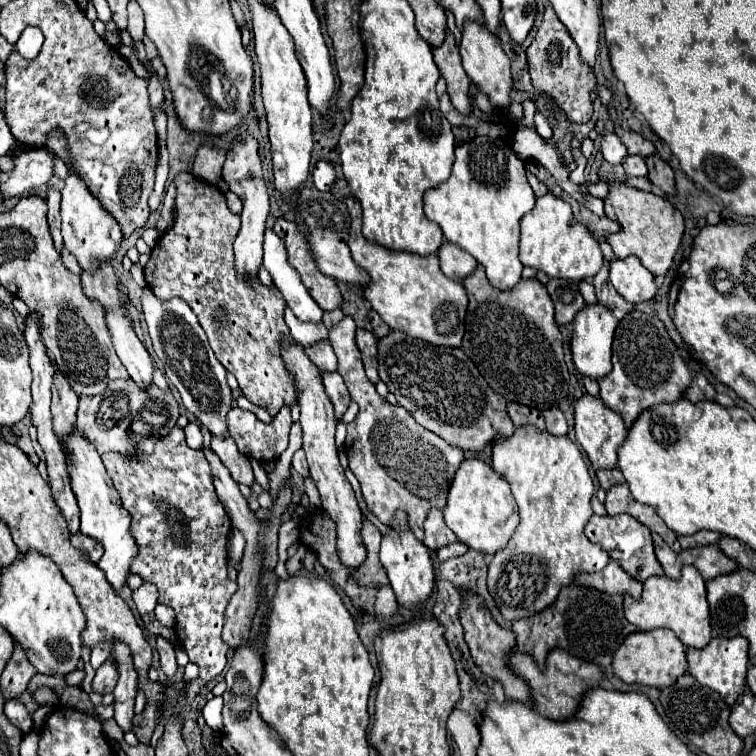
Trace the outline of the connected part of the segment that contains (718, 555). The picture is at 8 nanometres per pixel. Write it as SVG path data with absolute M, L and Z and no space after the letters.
M713 545L711 547L701 547L699 557L695 559L695 567L699 569L699 573L705 581L711 581L717 575L731 573L731 571L739 569L737 563L733 563L729 557L723 555L723 551L719 547L713 547Z

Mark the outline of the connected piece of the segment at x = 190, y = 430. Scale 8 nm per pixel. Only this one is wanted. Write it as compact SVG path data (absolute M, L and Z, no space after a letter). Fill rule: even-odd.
M191 421L185 427L185 437L187 437L187 445L191 449L201 449L201 445L203 445L203 433L201 433L201 429L199 429L199 425L195 421Z

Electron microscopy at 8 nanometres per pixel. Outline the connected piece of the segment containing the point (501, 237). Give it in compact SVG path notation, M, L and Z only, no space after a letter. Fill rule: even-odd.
M475 137L457 145L449 181L425 193L427 219L441 227L449 243L471 253L483 265L489 283L499 291L521 281L519 221L535 205L535 193L525 173L525 163L505 139Z

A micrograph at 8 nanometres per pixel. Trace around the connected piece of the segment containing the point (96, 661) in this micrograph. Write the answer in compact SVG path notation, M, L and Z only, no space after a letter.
M99 643L99 645L95 645L95 649L91 651L91 667L97 669L97 667L109 657L109 651L111 651L111 645L109 645L109 643Z

